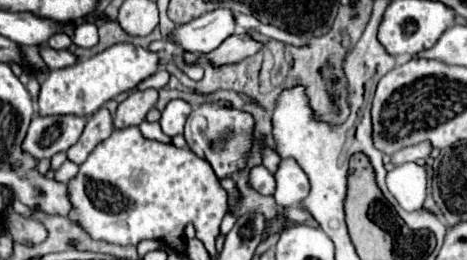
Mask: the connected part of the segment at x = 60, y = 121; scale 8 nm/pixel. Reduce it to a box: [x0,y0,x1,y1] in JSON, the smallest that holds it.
[22,115,86,159]

